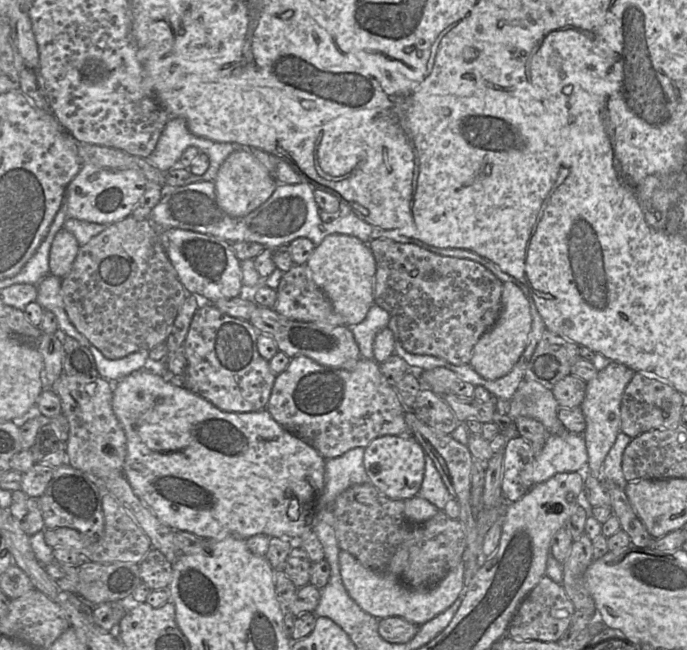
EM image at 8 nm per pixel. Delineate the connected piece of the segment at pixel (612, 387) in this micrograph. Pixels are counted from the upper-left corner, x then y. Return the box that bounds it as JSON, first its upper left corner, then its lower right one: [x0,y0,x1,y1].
[580,361,636,480]

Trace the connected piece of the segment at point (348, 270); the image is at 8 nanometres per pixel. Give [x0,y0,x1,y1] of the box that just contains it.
[306,234,375,327]

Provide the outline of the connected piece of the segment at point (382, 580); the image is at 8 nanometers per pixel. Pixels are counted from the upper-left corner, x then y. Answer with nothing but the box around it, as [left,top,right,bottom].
[339,544,465,626]

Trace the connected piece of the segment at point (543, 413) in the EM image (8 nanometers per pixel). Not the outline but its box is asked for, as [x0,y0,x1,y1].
[511,380,564,434]

